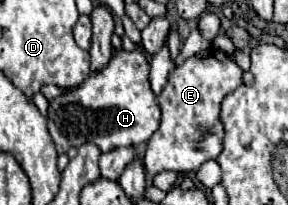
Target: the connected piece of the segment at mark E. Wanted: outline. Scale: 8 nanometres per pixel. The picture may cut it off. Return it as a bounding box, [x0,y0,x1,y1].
[143,47,243,179]

